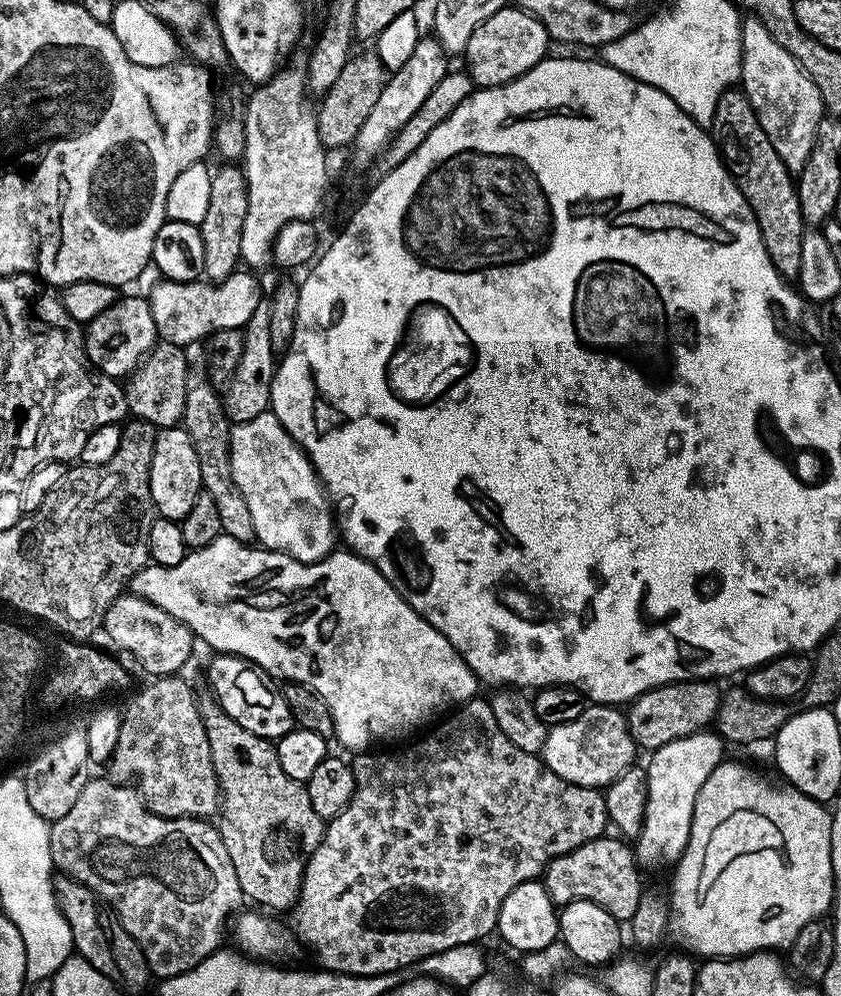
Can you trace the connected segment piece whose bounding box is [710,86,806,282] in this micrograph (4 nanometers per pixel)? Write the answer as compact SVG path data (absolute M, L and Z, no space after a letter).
M733 86L720 95L710 128L713 133L720 132L718 147L724 166L758 222L762 246L766 246L766 254L770 254L770 262L774 262L774 270L778 270L785 280L795 281L802 266L802 238L806 225L793 173L788 171L782 158L778 158L778 150L770 146L766 130L762 130L746 94L739 87Z

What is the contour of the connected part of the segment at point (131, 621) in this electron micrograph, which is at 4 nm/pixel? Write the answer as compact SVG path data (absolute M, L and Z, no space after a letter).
M121 594L106 610L102 621L102 632L108 635L113 649L121 648L129 652L136 660L141 660L148 667L149 677L174 676L181 670L180 667L192 656L194 637L190 629L178 618L166 614L154 602L146 602L146 598Z

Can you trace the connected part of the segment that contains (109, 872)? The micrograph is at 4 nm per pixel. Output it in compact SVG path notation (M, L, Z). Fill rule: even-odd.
M108 778L103 779L89 779L88 785L82 790L82 794L78 794L78 802L74 802L74 806L70 806L69 812L62 814L62 818L51 821L50 850L52 851L53 865L63 875L71 876L73 880L85 884L90 890L94 890L97 896L115 912L117 918L120 919L120 924L126 930L126 934L130 934L130 938L134 938L134 942L138 942L138 946L144 951L144 957L150 966L153 977L177 976L194 966L198 966L198 962L210 958L210 954L221 951L223 944L220 943L223 942L224 936L226 940L226 929L229 927L234 914L241 911L242 905L240 903L245 903L246 900L242 886L238 886L238 874L234 874L234 862L230 862L230 854L226 854L226 846L222 846L220 830L215 823L194 816L183 816L182 818L156 816L144 804L144 799L140 797L140 793L136 791L135 787L117 784ZM130 808L140 808L140 816L138 818L128 816L126 812L132 812Z

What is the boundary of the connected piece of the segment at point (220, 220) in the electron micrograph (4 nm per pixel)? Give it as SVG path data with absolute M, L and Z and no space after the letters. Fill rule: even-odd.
M224 164L213 171L210 184L209 209L198 225L203 242L203 275L211 283L224 281L237 271L241 261L242 227L249 210L248 184L243 169L236 164Z

